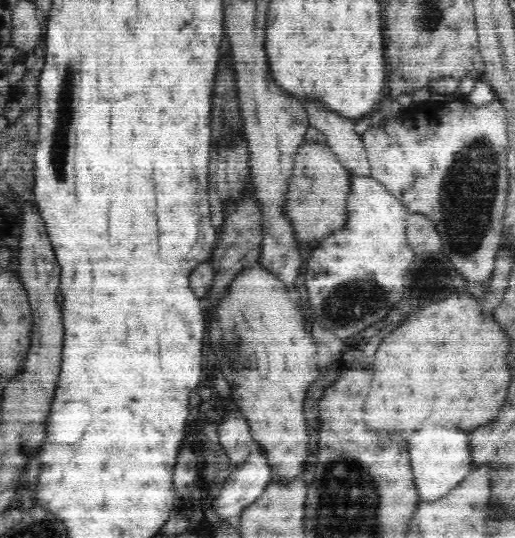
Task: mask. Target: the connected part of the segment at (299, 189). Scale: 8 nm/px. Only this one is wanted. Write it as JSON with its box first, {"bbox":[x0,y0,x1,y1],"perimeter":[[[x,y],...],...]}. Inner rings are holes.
{"bbox":[285,141,353,244],"perimeter":[[[305,141],[297,150],[292,178],[285,196],[285,214],[292,222],[298,244],[322,240],[344,226],[348,218],[347,200],[353,176],[325,144]]]}

